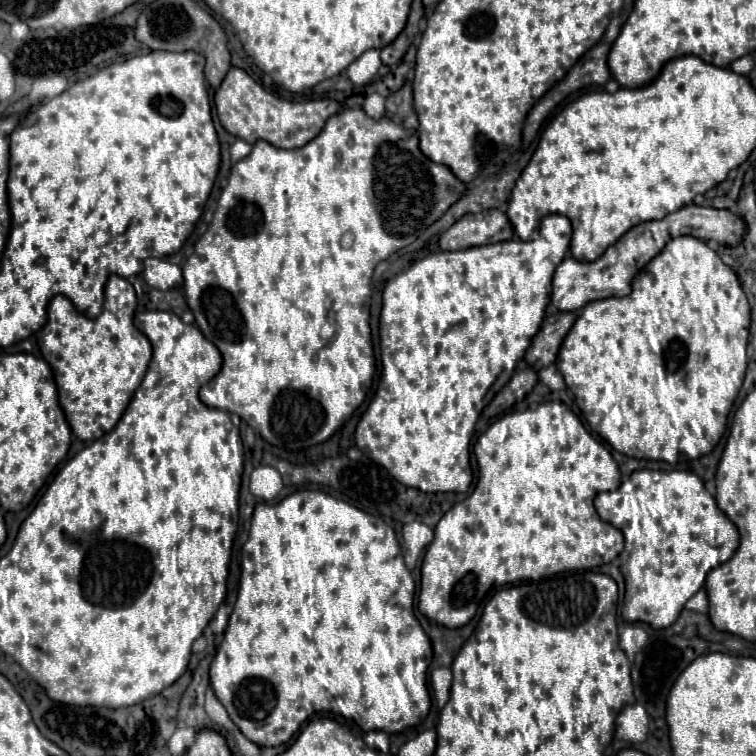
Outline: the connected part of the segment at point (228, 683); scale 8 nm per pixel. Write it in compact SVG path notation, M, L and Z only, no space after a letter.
M299 490L277 504L257 504L249 538L243 544L239 596L225 630L225 638L213 658L209 676L211 688L221 704L227 708L231 720L239 726L243 736L259 746L279 746L293 738L299 726L315 712L331 712L353 720L361 730L383 730L387 734L400 733L418 726L428 715L431 694L428 685L428 670L433 660L431 640L423 632L414 613L415 582L407 570L395 532L379 516L367 514L343 500L337 500L319 490Z

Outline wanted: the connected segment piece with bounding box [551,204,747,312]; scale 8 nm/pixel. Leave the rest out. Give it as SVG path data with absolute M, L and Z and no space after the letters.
M683 206L681 210L667 214L661 220L651 220L643 222L635 228L631 228L627 234L623 234L607 252L593 262L579 262L575 258L565 258L553 276L553 296L551 302L559 310L567 312L577 312L585 304L593 300L603 300L611 296L627 296L631 292L631 284L635 274L639 274L661 250L665 244L675 238L675 236L693 236L699 240L715 240L721 246L737 246L743 242L747 232L747 222L739 220L735 212L731 210L717 210L717 208L707 208L707 206Z

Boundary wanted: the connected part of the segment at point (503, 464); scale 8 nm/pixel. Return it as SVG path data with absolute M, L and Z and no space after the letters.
M545 402L535 410L525 410L525 412L513 412L503 416L501 420L497 420L495 424L491 424L487 428L485 434L479 436L479 440L473 446L473 452L477 456L477 464L479 464L479 482L473 490L473 494L469 498L465 498L463 502L455 504L435 526L435 540L429 544L425 558L423 558L423 566L421 566L421 594L419 594L419 612L425 614L427 618L439 622L445 628L461 628L465 626L477 612L477 604L483 602L483 598L487 596L487 592L495 586L505 586L505 584L513 584L519 580L539 580L543 576L553 576L565 570L593 570L599 568L601 564L611 562L621 550L623 550L623 534L613 528L611 524L603 522L595 508L593 508L593 498L597 496L599 490L615 490L621 484L621 474L619 474L619 466L613 460L613 456L609 454L609 450L599 444L581 424L581 420L561 402Z

